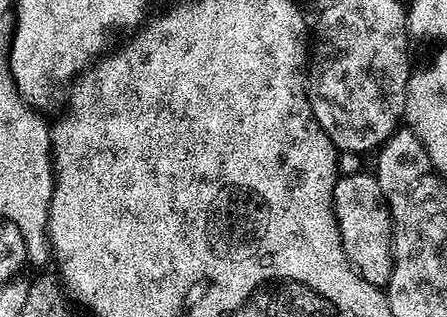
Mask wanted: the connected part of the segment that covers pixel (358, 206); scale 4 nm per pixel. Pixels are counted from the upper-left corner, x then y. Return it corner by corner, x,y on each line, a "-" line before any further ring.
344,174
335,184
335,220
343,237
343,248
356,271
376,285
391,282
393,258
393,220
378,174

